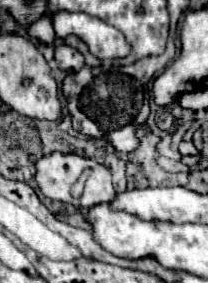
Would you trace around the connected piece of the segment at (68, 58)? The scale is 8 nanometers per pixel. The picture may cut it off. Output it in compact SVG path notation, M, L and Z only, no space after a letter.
M67 44L55 46L55 62L65 72L75 72L75 70L79 70L85 64L81 52L71 48L71 46L67 46Z

